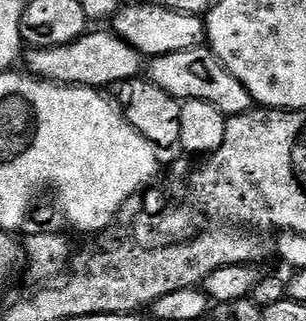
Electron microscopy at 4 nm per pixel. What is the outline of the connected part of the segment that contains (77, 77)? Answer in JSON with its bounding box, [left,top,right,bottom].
[23,31,143,91]

